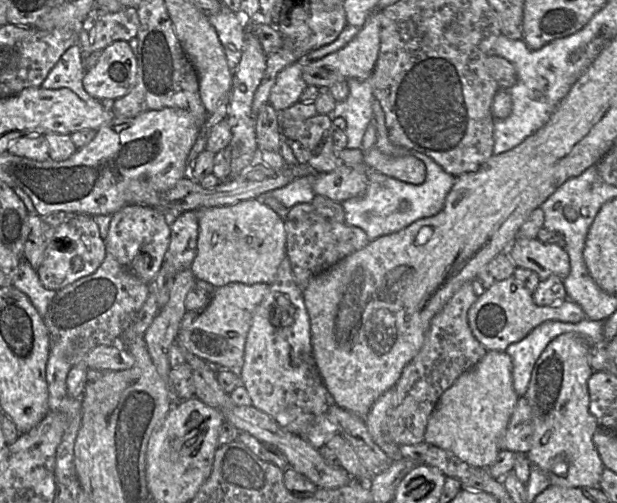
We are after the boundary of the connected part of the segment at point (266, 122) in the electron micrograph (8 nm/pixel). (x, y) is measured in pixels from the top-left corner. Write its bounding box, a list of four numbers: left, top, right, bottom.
[256,102,282,151]

